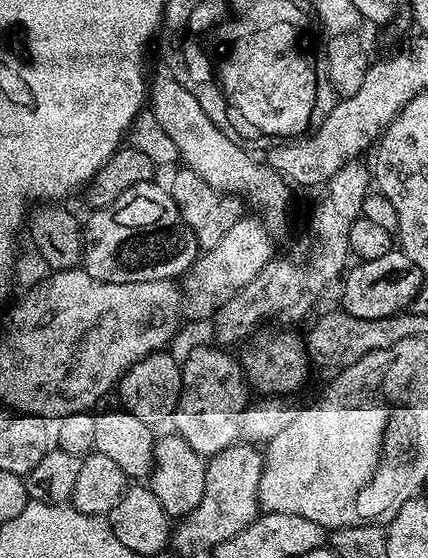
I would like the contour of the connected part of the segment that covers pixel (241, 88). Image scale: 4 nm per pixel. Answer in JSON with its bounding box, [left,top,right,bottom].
[217,53,319,140]

